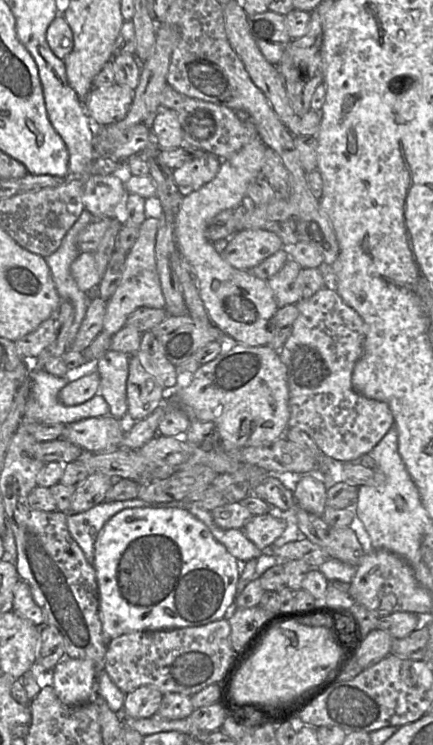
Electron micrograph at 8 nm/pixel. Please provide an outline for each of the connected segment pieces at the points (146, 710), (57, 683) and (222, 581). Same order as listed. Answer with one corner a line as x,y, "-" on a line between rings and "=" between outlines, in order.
140,686
126,694
122,714
136,719
152,717
158,712
163,697
154,686
=
63,658
49,673
47,681
66,705
83,704
95,697
96,671
90,659
=
140,507
121,510
105,523
97,536
94,549
93,567
98,584
99,614
103,632
109,640
133,631
168,630
205,625
226,618
229,611
234,608
242,563
223,544
215,539
206,524
185,509

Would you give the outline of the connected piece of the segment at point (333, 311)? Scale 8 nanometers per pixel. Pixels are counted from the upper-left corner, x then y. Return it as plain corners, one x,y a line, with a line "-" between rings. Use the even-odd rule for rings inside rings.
325,286
311,297
302,298
295,305
298,317
291,335
279,351
280,359
287,369
290,409
288,427
306,432
327,457
341,462
354,461
368,454
394,424
392,412
386,403
366,398
355,393
352,388
353,368
363,353
364,322
333,287

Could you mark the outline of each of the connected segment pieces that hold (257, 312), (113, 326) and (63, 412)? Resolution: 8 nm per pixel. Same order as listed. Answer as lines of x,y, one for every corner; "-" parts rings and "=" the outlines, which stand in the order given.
258,137
229,158
221,160
220,169
212,181
183,197
174,220
177,251
194,272
200,298
211,322
227,338
246,346
265,346
269,343
274,335
274,315
278,305
267,281
228,264
205,237
205,228
218,213
247,201
249,184
262,176
266,148
=
147,218
140,226
138,238
126,255
121,282
107,301
102,331
111,336
114,336
126,325
128,316
136,309
140,307
164,309
165,307
155,257
158,222
157,218
=
29,361
29,379
30,379
30,395
26,401
25,416
28,420
36,420
45,424
61,423
64,425
74,423
86,418
98,418
109,414
109,405
104,397
97,393
90,400
73,406
66,406
58,399
59,391
70,381
78,379
77,371
68,369
64,377
56,377
49,374
43,369
35,369
31,371
31,363

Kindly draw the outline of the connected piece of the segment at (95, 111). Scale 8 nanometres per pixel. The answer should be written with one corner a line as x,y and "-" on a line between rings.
113,83
93,87
84,101
85,109
96,127
122,121
133,102
134,90

